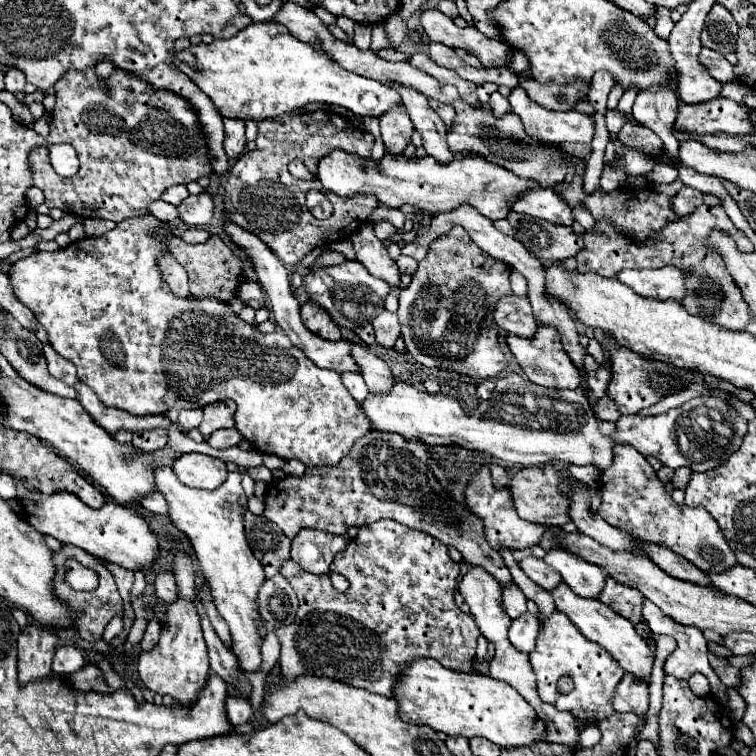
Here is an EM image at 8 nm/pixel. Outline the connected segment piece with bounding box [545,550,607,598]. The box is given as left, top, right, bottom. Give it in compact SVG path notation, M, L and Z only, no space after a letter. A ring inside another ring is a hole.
M549 550L545 562L563 576L563 582L569 584L575 594L581 598L599 598L607 580L603 568L583 562L565 550Z

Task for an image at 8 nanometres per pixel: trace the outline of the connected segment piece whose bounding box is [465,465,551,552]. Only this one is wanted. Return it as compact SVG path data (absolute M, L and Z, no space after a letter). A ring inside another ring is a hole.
M482 465L469 480L469 486L465 490L465 504L469 508L471 514L475 514L477 518L483 520L483 528L485 528L485 538L487 542L491 544L493 550L501 552L503 548L507 550L525 550L525 548L533 548L541 542L543 534L549 532L551 528L549 526L539 526L539 524L533 524L533 522L527 522L527 520L521 520L517 516L517 510L515 510L515 504L513 504L513 498L511 498L511 492L509 488L503 488L503 490L497 490L491 482L491 474L489 470L485 470L485 465Z

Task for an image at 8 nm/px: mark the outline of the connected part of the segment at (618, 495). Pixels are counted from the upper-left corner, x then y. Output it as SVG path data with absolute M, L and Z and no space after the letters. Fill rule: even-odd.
M615 446L615 460L611 468L601 474L599 490L599 516L605 518L605 522L611 522L611 526L631 530L631 534L645 542L667 546L703 572L725 572L737 564L733 550L729 548L719 524L711 518L711 514L703 510L703 506L677 504L665 490L665 484L657 478L655 470L635 448Z

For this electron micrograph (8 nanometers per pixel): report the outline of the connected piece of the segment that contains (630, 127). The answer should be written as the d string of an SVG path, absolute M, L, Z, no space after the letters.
M625 124L619 132L619 142L623 146L635 146L635 150L643 150L643 154L659 154L659 150L663 150L659 136L639 124Z

